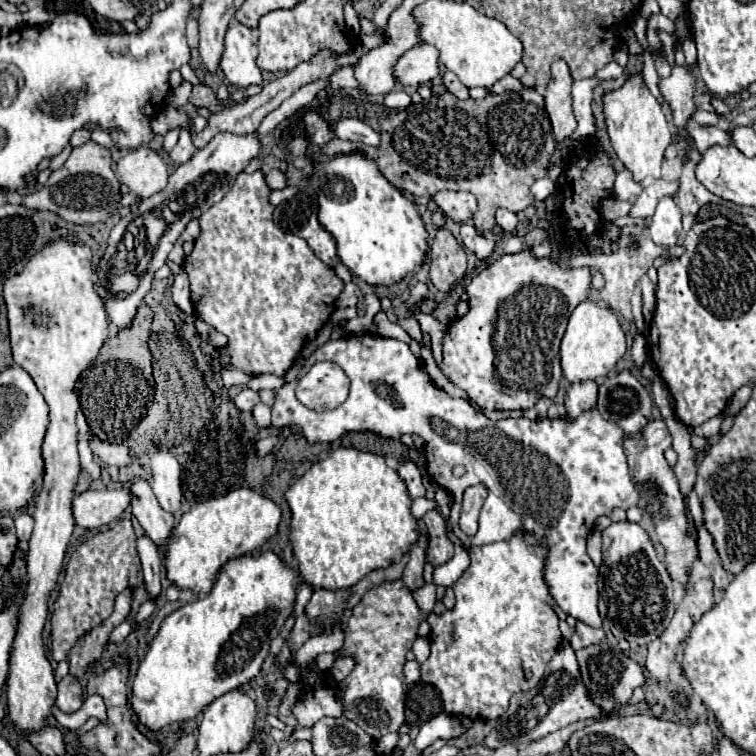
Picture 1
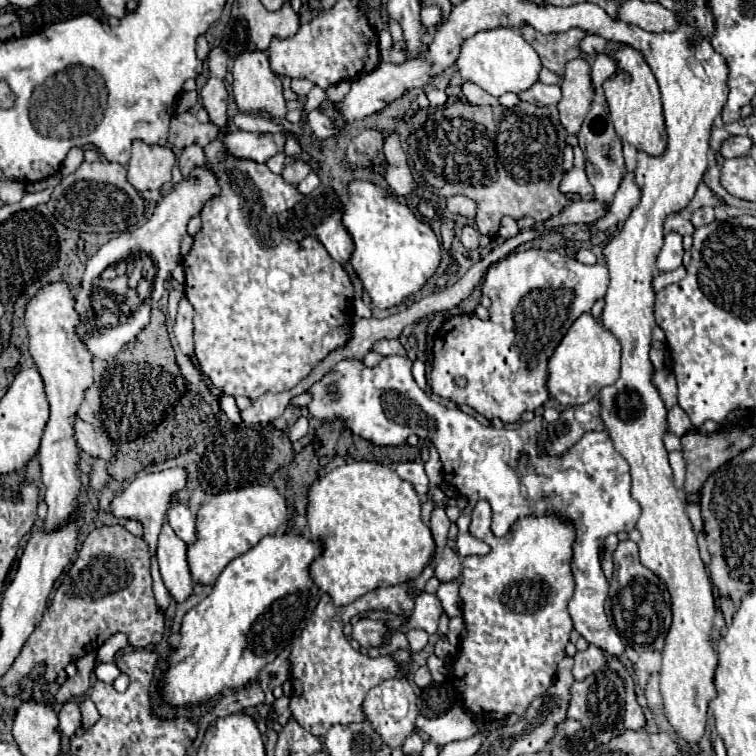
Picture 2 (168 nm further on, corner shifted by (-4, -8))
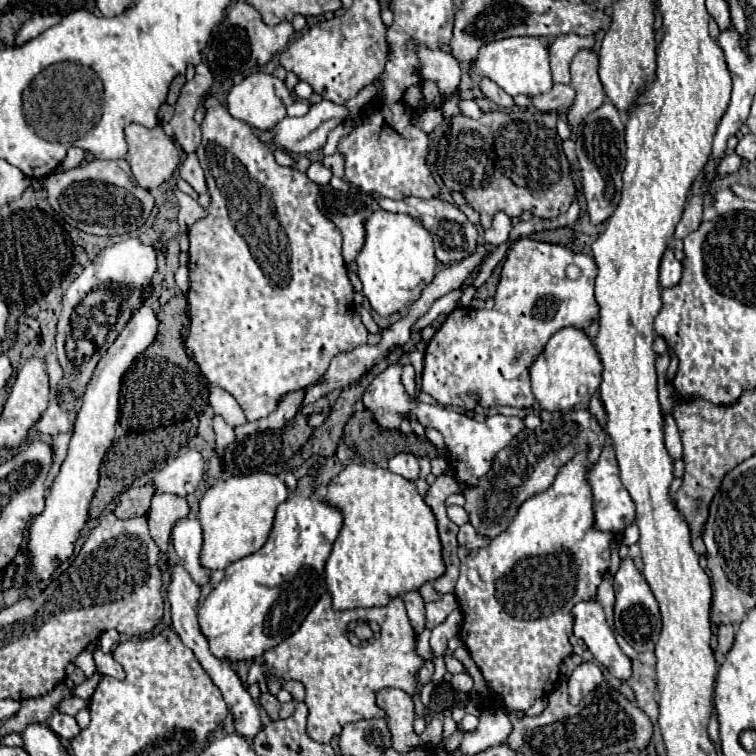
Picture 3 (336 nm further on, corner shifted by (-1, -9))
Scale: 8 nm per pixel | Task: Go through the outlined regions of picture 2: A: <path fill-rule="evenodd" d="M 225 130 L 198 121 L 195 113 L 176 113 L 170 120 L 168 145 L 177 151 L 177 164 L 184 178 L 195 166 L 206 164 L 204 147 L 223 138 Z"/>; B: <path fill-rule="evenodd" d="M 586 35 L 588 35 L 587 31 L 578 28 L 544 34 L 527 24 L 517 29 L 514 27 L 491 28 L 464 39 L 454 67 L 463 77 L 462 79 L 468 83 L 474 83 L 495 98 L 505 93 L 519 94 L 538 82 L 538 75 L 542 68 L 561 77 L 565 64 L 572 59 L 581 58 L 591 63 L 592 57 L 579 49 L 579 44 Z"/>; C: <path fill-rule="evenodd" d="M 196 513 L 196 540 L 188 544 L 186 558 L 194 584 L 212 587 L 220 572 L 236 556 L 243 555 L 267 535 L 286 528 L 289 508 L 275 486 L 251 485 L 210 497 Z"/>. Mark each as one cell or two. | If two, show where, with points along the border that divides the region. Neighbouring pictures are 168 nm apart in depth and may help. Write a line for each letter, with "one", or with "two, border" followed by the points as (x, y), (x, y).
A: two, border (203, 148), (194, 143), (188, 144), (177, 151)
B: two, border (517, 28), (522, 38), (538, 56), (542, 67)
C: one

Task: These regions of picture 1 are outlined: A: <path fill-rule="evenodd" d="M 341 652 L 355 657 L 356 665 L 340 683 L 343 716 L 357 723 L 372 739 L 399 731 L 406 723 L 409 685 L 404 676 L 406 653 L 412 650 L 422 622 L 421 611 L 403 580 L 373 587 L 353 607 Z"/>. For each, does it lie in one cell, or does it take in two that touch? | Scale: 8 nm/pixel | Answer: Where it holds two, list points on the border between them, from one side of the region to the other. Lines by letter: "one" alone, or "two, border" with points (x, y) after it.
A: one

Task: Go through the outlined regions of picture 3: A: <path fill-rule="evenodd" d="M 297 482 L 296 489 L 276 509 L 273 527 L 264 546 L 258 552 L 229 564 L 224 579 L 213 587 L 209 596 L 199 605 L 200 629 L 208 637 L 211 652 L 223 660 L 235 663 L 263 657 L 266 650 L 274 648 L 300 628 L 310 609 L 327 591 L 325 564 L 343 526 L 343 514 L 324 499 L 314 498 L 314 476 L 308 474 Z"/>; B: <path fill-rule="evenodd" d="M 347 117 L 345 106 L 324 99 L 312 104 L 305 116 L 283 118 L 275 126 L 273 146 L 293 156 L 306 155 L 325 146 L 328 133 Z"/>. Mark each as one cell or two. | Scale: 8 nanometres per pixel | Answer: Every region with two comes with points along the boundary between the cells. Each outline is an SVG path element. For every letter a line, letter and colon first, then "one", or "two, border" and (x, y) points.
A: one
B: one

